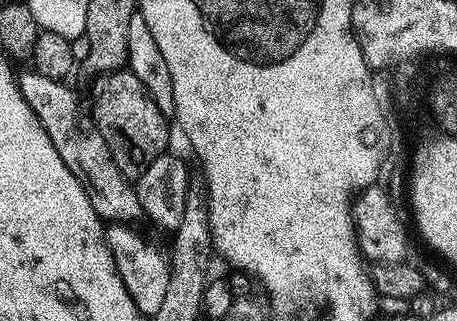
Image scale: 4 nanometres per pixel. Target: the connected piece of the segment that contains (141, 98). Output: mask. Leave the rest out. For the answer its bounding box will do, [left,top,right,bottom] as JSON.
[89,68,168,184]

